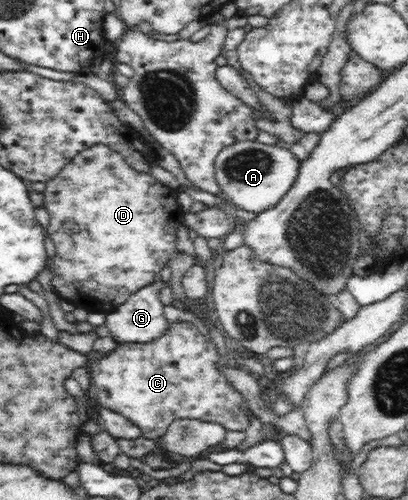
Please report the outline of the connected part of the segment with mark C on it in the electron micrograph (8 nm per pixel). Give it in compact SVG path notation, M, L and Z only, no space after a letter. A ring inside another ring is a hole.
M177 320L172 322L170 328L167 328L161 336L157 336L157 338L153 338L149 342L118 343L109 354L101 356L100 359L97 359L97 362L91 363L87 368L90 375L90 382L95 386L95 390L97 390L97 402L99 402L99 406L121 414L121 416L124 416L141 429L143 437L154 440L159 436L163 436L167 432L169 425L177 419L197 419L199 421L217 423L217 425L223 426L226 431L245 432L247 430L250 426L250 420L243 410L243 405L246 404L245 397L235 390L235 387L227 380L227 377L218 369L218 366L222 366L223 363L223 356L218 353L217 345L213 343L212 338L205 337L201 333L201 330L193 325L193 323Z

